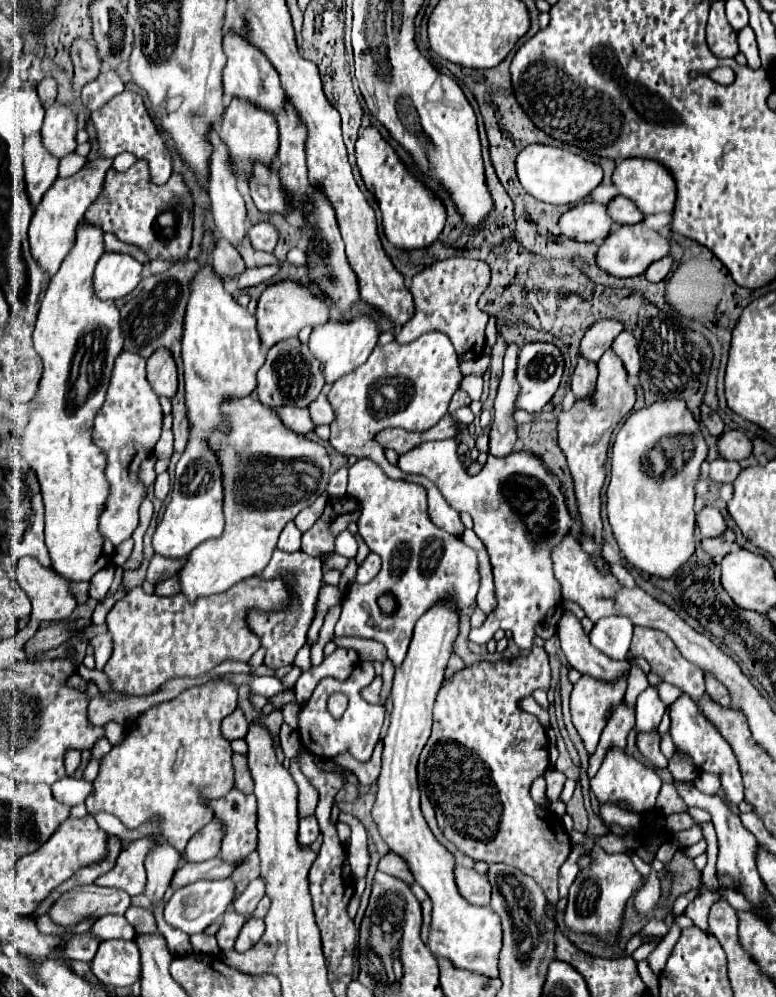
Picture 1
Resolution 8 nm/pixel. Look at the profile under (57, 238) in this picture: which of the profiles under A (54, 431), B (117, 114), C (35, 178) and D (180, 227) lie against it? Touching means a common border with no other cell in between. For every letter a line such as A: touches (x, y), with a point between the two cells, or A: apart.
A: touches (71, 246)
B: touches (106, 156)
C: touches (47, 190)
D: touches (98, 195)

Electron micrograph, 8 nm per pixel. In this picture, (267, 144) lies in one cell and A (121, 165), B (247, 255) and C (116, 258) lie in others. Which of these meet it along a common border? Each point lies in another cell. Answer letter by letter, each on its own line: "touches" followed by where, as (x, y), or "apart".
A: apart
B: apart
C: apart

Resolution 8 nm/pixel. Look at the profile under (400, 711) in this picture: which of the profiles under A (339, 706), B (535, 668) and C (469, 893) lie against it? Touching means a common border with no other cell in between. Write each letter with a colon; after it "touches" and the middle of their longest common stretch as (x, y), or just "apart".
A: apart
B: touches (430, 733)
C: touches (461, 894)

